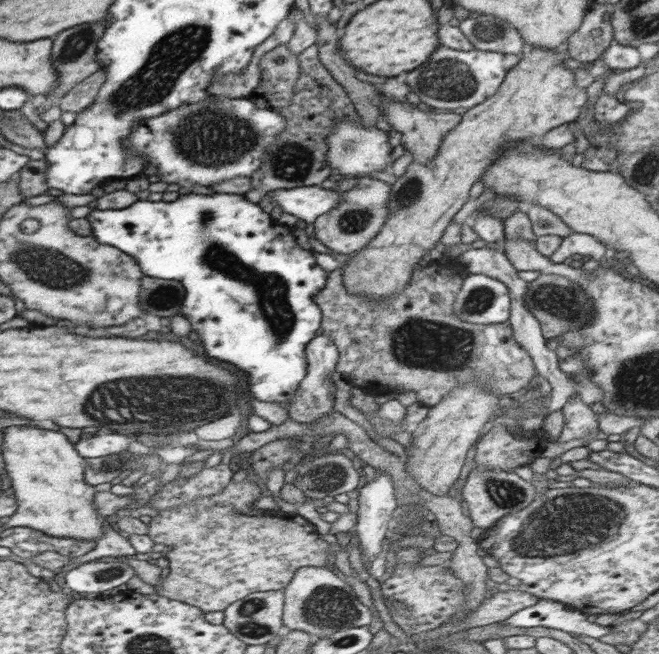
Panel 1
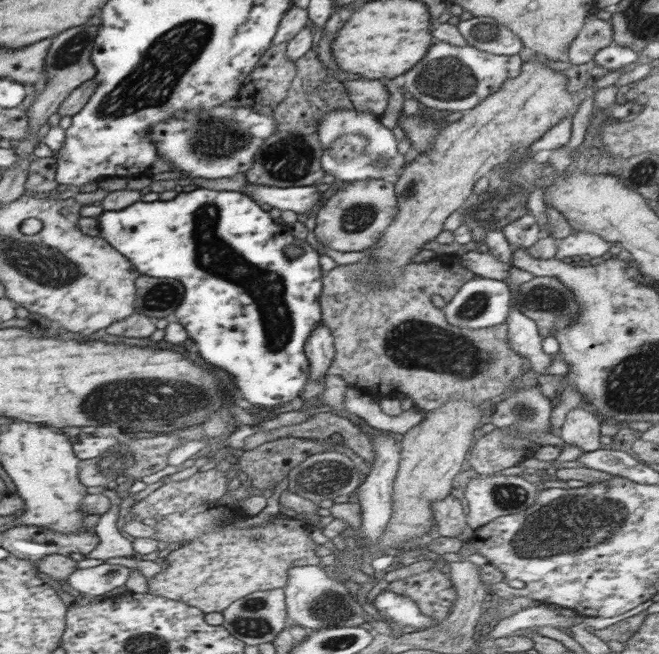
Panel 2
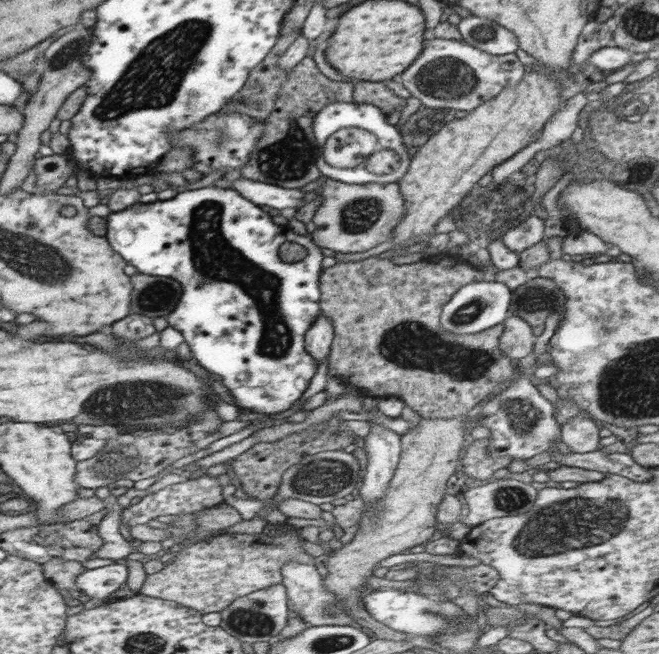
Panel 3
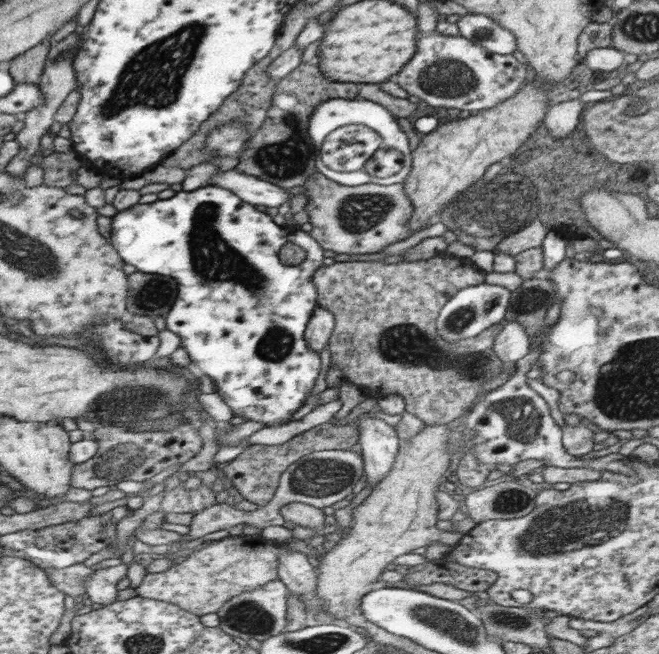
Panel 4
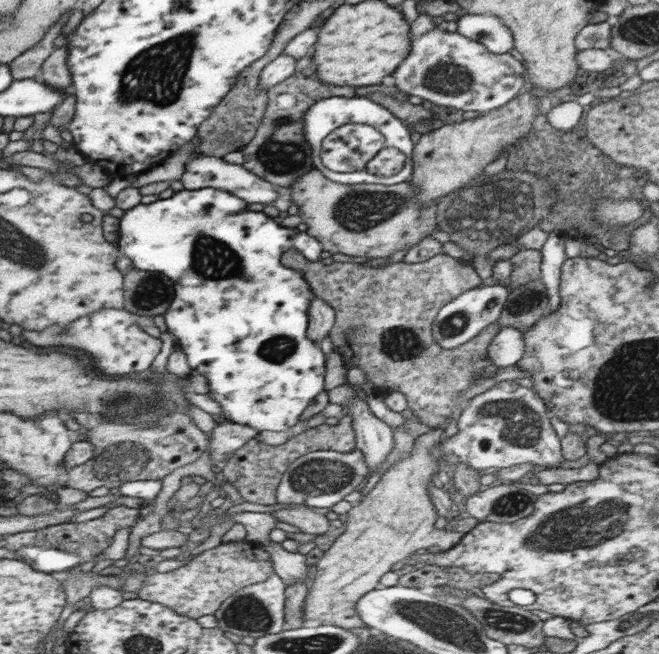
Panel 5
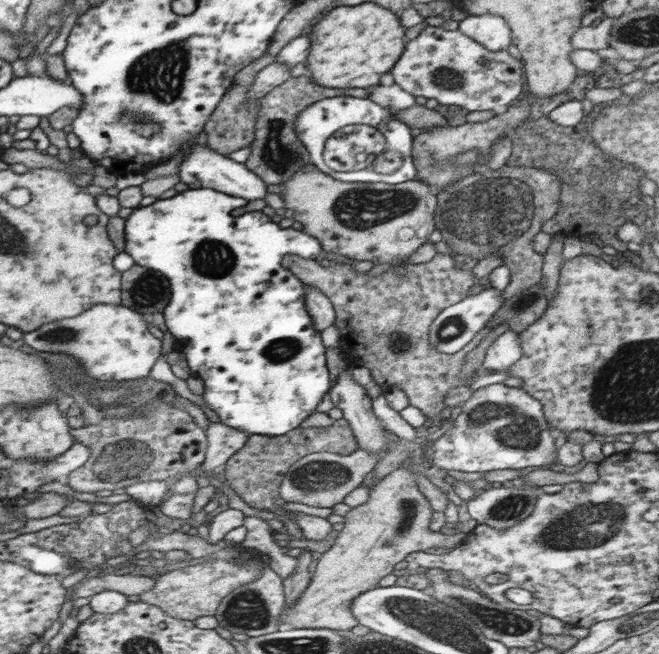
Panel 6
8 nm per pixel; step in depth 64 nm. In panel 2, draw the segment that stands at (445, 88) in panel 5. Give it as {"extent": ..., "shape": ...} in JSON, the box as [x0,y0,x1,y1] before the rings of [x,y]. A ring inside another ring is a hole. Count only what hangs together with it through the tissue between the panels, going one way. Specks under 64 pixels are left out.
{"extent":[399,40,523,112],"shape":[[[436,40],[426,52],[426,56],[418,61],[412,70],[408,70],[399,82],[426,109],[467,112],[494,94],[507,78],[518,76],[523,63],[519,54],[490,54],[470,45],[454,46]]]}

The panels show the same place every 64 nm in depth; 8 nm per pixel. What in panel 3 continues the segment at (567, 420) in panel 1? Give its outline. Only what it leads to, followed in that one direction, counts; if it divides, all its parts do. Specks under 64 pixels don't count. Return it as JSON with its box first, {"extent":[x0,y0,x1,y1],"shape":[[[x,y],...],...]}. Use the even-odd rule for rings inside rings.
{"extent":[561,415,602,453],"shape":[[[576,415],[561,426],[561,440],[573,453],[594,452],[601,439],[598,435],[601,427],[602,425],[588,416]]]}

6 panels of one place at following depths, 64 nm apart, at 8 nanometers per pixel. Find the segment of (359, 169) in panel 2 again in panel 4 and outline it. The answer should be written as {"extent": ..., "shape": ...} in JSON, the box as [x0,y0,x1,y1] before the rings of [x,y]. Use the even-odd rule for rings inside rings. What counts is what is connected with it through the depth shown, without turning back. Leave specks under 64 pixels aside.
{"extent":[306,98,412,186],"shape":[[[331,98],[326,102],[321,102],[312,111],[307,122],[306,134],[310,142],[315,146],[315,150],[320,151],[323,140],[336,128],[351,124],[363,124],[368,128],[375,130],[380,134],[382,144],[380,148],[364,163],[359,171],[354,172],[338,172],[328,168],[320,157],[315,160],[315,167],[326,178],[343,184],[344,186],[358,186],[358,184],[374,183],[378,185],[391,185],[402,183],[409,176],[412,166],[412,152],[408,137],[404,130],[398,125],[397,117],[389,110],[386,110],[381,104],[366,99],[356,98],[354,100],[346,100],[345,98]]]}

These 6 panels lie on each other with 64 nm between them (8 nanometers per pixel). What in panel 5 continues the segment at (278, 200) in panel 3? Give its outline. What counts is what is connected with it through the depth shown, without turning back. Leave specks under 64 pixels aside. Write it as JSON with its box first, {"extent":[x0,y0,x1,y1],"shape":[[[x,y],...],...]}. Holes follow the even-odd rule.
{"extent":[180,155,281,206],"shape":[[[200,155],[186,163],[183,177],[180,179],[184,184],[184,190],[200,190],[204,187],[216,188],[217,190],[231,193],[248,204],[256,202],[265,206],[274,206],[276,200],[281,198],[274,190],[274,184],[260,178],[257,174],[246,170],[241,164],[224,161],[222,158]]]}

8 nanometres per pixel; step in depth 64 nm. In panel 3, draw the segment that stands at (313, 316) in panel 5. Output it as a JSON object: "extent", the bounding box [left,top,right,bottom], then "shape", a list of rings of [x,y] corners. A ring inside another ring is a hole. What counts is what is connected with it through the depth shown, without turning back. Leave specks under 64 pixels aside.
{"extent":[305,313,334,366],"shape":[[[322,313],[314,319],[313,323],[312,328],[306,332],[305,349],[315,358],[318,366],[325,356],[329,356],[330,349],[332,349],[334,326],[330,317]]]}

